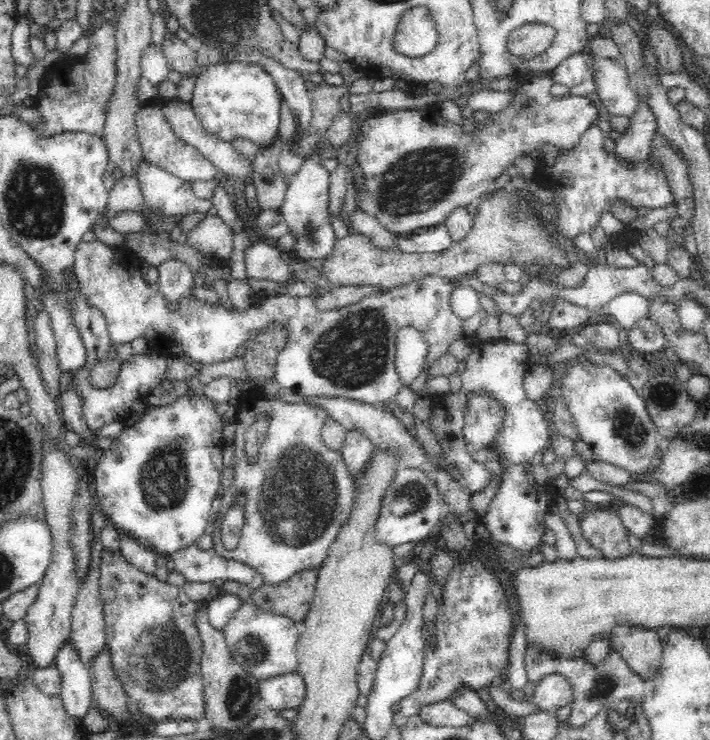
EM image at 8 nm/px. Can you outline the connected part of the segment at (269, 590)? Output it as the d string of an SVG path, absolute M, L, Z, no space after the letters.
M302 570L278 584L264 583L252 591L250 602L262 611L287 615L299 623L306 618L315 594L317 570Z

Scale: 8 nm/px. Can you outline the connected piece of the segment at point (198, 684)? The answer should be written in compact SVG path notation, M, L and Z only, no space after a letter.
M103 548L100 552L100 596L104 609L105 646L107 646L113 670L122 683L131 702L136 702L140 712L160 722L172 720L204 721L204 687L201 677L203 642L196 625L199 602L192 601L184 589L162 582L154 574L146 574L132 566L120 549Z

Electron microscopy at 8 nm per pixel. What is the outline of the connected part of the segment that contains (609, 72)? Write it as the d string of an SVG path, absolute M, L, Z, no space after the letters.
M590 55L589 72L596 81L596 92L601 104L611 116L632 118L636 111L637 94L629 79L628 71L618 66L614 59Z

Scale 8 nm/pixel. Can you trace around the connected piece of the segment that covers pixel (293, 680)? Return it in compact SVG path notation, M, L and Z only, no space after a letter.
M298 671L258 681L257 685L260 698L275 711L297 708L306 698L307 686Z

